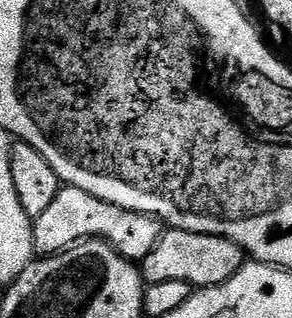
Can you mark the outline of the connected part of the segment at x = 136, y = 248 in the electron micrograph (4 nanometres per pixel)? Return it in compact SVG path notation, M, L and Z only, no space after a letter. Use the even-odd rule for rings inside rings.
M69 186L59 187L56 199L49 204L48 210L44 210L44 214L40 214L40 218L32 223L32 242L39 257L55 256L84 240L104 240L125 260L140 262L148 258L148 254L152 254L164 231L162 221L155 220L153 216L112 206L100 198L92 198L92 194L84 190Z

